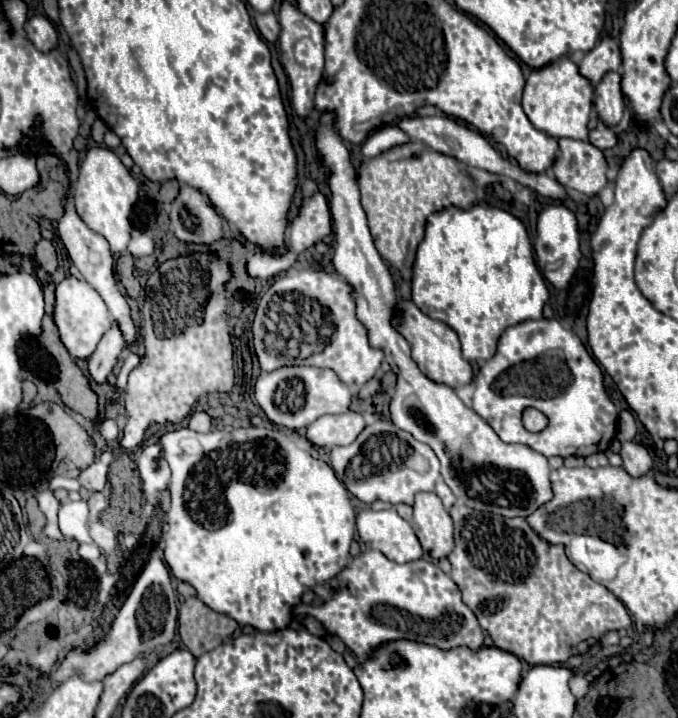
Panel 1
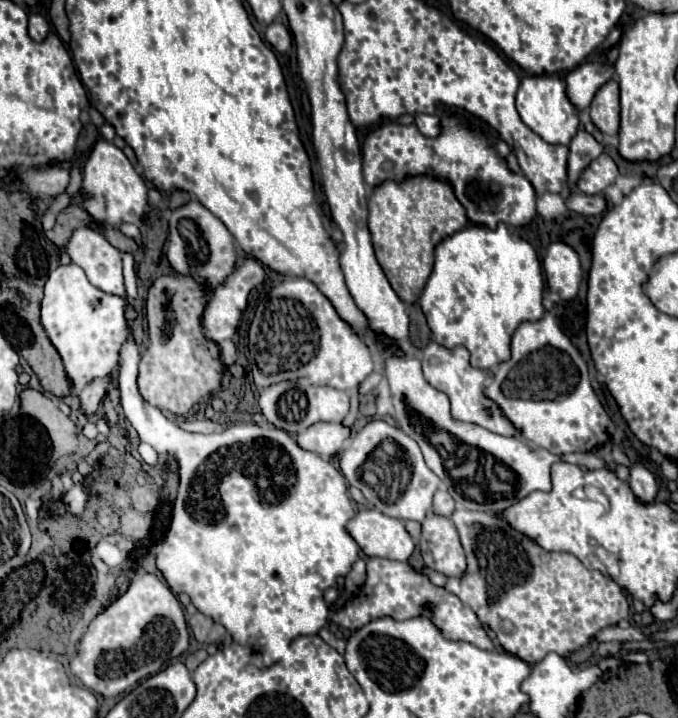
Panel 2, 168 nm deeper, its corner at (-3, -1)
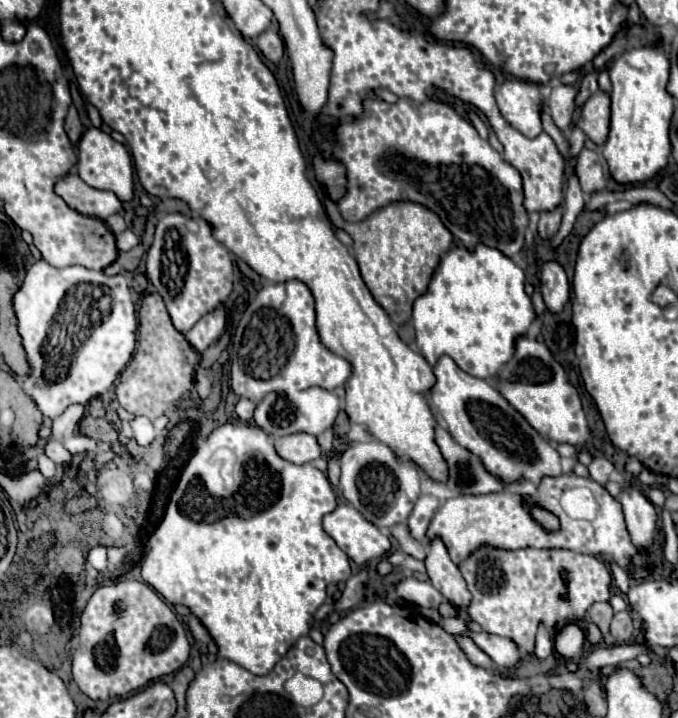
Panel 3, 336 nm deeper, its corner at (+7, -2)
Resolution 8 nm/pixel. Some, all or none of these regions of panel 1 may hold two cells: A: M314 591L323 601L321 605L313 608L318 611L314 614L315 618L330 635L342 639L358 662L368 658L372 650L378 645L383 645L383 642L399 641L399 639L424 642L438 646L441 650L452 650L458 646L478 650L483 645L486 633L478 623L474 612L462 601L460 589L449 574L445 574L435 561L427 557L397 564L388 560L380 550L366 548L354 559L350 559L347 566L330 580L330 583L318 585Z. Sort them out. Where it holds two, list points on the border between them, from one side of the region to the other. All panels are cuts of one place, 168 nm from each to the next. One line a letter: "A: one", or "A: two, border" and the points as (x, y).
A: one

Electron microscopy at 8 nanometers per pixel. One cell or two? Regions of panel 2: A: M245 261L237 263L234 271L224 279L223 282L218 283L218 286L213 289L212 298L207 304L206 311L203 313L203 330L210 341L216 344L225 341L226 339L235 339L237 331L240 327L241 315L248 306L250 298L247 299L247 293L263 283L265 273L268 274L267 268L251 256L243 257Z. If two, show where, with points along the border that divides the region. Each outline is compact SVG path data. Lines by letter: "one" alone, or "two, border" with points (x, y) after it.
A: one

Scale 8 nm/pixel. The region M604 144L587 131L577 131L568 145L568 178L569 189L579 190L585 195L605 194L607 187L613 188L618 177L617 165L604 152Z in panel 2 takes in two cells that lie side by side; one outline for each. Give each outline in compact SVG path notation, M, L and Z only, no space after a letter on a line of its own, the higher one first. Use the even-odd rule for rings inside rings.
M581 129L577 131L575 137L568 145L568 178L567 183L571 181L569 189L576 188L576 181L579 179L584 167L591 163L591 160L597 159L604 152L604 144L599 143L597 139L587 131Z
M606 152L584 167L583 172L576 181L576 190L585 195L605 194L607 187L613 188L613 183L618 177L617 165Z

